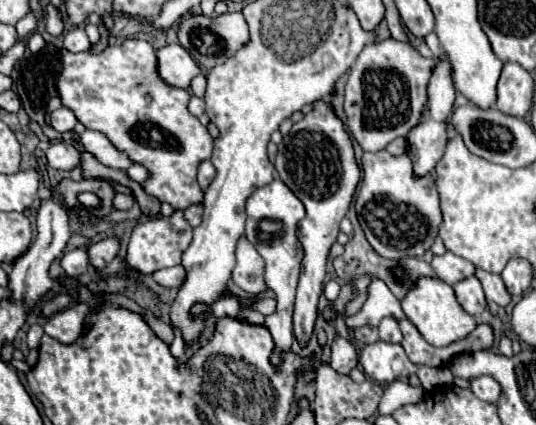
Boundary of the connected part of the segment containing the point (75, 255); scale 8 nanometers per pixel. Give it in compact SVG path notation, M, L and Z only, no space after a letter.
M70 250L70 252L66 252L62 256L62 268L70 276L78 278L88 268L88 254L86 254L86 250Z

